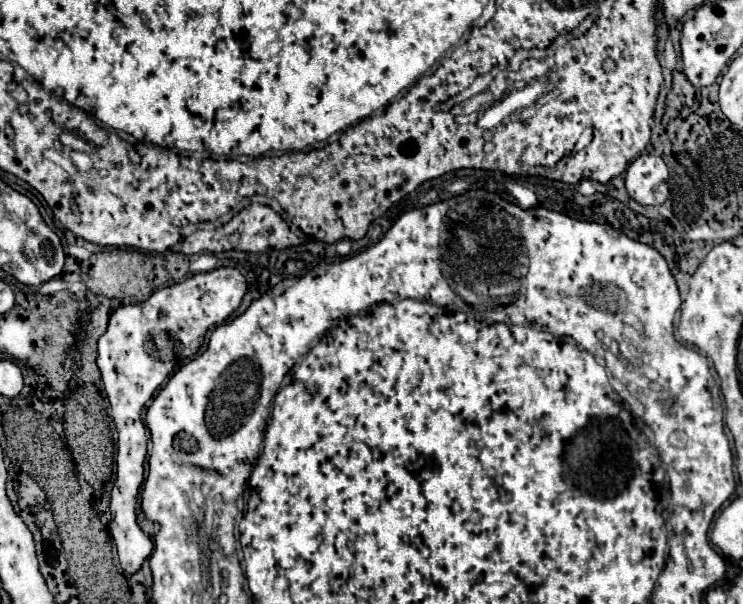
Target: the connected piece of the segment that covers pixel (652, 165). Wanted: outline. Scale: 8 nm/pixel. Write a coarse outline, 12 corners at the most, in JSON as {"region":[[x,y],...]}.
{"region":[[642,154],[626,170],[628,196],[646,206],[670,194],[668,166]]}

